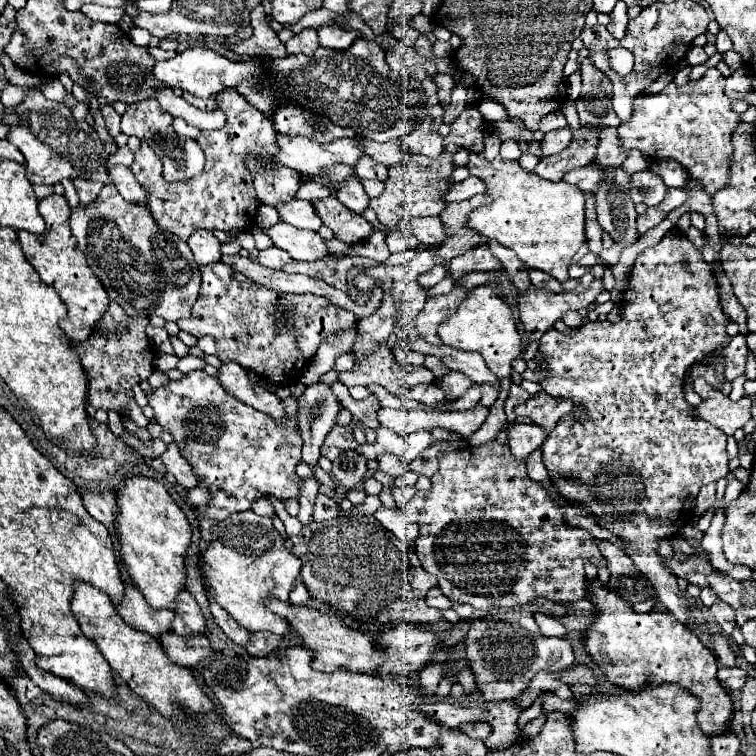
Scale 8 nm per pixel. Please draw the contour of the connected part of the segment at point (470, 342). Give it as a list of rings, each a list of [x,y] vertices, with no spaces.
[[[489,285],[472,288],[468,296],[460,302],[458,310],[438,326],[438,334],[442,344],[448,344],[460,350],[476,350],[478,354],[482,354],[488,368],[498,378],[510,376],[512,374],[510,362],[522,354],[522,338],[512,318],[512,310]]]

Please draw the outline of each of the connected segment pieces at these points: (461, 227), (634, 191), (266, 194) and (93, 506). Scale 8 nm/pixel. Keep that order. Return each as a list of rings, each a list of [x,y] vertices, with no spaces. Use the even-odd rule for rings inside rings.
[[[476,194],[468,200],[450,203],[440,212],[446,238],[438,246],[438,258],[444,264],[450,262],[454,256],[464,254],[478,246],[480,236],[468,228],[468,215],[473,209],[488,204],[490,200],[487,194]]]
[[[642,170],[632,174],[630,178],[630,196],[632,202],[644,202],[646,206],[656,206],[658,202],[662,202],[662,198],[666,196],[666,184],[662,182],[662,178],[658,174],[654,174],[652,170]]]
[[[246,156],[246,168],[254,176],[254,188],[260,202],[276,206],[280,200],[292,200],[292,194],[300,188],[296,170],[282,166],[274,160],[262,160],[258,156]]]
[[[80,490],[80,496],[84,500],[84,508],[92,518],[102,522],[104,526],[112,528],[114,526],[114,516],[116,516],[116,496],[112,492],[90,492],[90,490]]]

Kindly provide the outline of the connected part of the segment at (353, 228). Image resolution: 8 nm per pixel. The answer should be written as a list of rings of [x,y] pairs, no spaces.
[[[334,196],[312,200],[312,206],[320,216],[322,224],[328,226],[334,236],[344,244],[362,242],[374,232],[374,228],[360,214],[344,208],[344,204],[340,204],[340,200],[336,200]]]

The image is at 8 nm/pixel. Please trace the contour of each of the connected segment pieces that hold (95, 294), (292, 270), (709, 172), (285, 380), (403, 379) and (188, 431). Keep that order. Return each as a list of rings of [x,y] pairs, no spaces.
[[[50,194],[38,202],[38,212],[46,222],[46,232],[40,236],[30,232],[18,232],[22,252],[26,260],[34,266],[34,270],[40,274],[42,282],[52,286],[62,298],[62,302],[66,304],[68,316],[60,320],[60,328],[64,330],[64,334],[72,342],[82,342],[90,336],[100,316],[104,316],[104,312],[108,310],[108,294],[104,292],[100,280],[96,280],[94,272],[88,268],[80,248],[76,248],[76,236],[72,236],[68,228],[70,206],[66,198],[58,194]]]
[[[346,256],[346,258],[320,258],[320,260],[312,260],[312,262],[296,262],[292,260],[290,264],[284,264],[282,270],[286,274],[306,274],[312,278],[320,278],[324,282],[328,282],[330,286],[348,292],[346,286],[346,276],[350,272],[350,268],[354,266],[372,266],[372,260],[368,258],[354,258],[354,256]]]
[[[710,68],[698,82],[676,86],[670,82],[658,94],[640,92],[634,98],[632,118],[618,126],[622,148],[636,148],[644,156],[680,162],[688,174],[704,184],[708,194],[718,192],[728,178],[728,158],[732,156],[732,128],[740,124],[738,114],[730,108],[730,98],[724,94],[724,76]]]
[[[216,262],[200,268],[202,272],[202,286],[196,304],[192,306],[192,314],[186,320],[178,320],[178,328],[184,332],[200,336],[214,336],[216,340],[216,356],[222,362],[236,360],[238,364],[244,364],[244,368],[256,372],[258,376],[270,380],[276,386],[290,386],[296,382],[296,376],[302,372],[306,362],[316,354],[320,342],[336,332],[348,330],[356,324],[356,318],[352,312],[338,308],[330,304],[326,298],[314,296],[314,294],[286,294],[270,290],[262,284],[252,282],[250,278],[242,276],[240,272],[232,270],[228,264]]]
[[[378,346],[374,352],[364,356],[364,360],[356,362],[352,370],[340,372],[338,380],[348,388],[356,384],[378,382],[390,394],[402,398],[418,382],[432,384],[432,376],[434,374],[428,368],[404,366],[394,358],[394,354],[386,346]]]
[[[194,370],[184,374],[180,380],[170,380],[160,388],[150,390],[146,398],[154,410],[154,420],[172,434],[180,454],[192,466],[198,482],[204,484],[210,492],[210,502],[196,506],[200,518],[200,536],[206,536],[204,540],[208,540],[210,526],[214,520],[224,520],[232,512],[248,510],[258,496],[274,496],[278,500],[298,498],[300,478],[296,476],[294,468],[300,462],[302,438],[296,430],[296,410],[298,410],[296,398],[292,396],[282,398],[286,420],[284,422],[274,420],[268,414],[262,414],[246,404],[240,404],[240,400],[232,400],[232,396],[228,396],[228,392],[220,388],[220,382],[208,376],[204,370]]]

